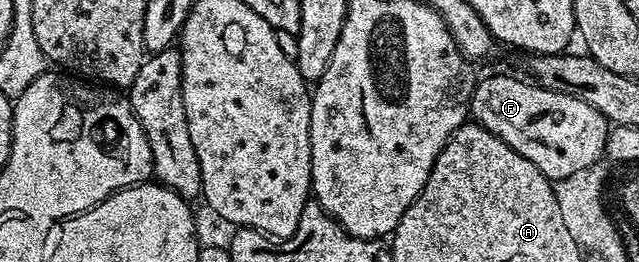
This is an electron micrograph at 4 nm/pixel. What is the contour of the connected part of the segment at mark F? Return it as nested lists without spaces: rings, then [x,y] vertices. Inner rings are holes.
[[[509,75],[480,78],[471,93],[470,118],[506,145],[511,144],[513,151],[523,155],[552,181],[569,178],[602,160],[611,125],[601,112],[580,97],[526,81]]]

